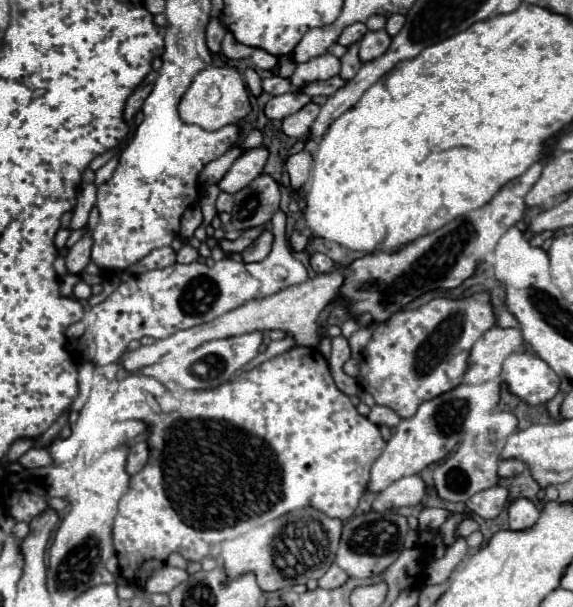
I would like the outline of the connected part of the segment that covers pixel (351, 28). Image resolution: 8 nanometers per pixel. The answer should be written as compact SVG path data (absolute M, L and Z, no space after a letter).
M352 23L352 25L348 25L348 27L342 31L338 43L340 43L340 45L346 45L346 47L352 45L352 43L358 43L358 41L364 37L366 31L368 31L368 29L366 29L364 23Z

